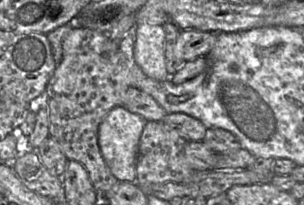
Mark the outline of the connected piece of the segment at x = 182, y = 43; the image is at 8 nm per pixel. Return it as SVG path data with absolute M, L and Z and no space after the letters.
M194 29L181 30L176 41L175 54L185 62L206 57L214 47L216 33Z

